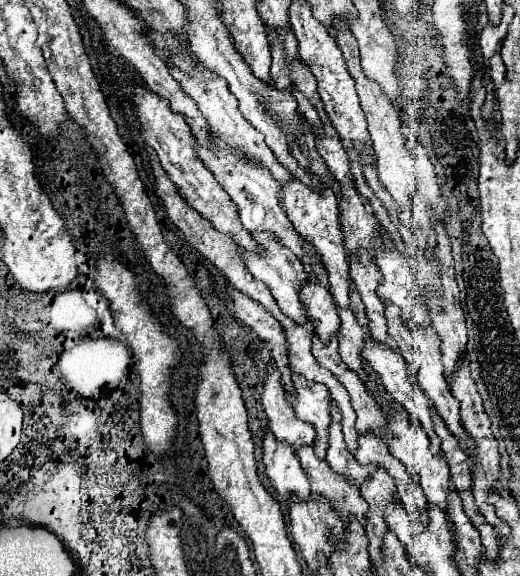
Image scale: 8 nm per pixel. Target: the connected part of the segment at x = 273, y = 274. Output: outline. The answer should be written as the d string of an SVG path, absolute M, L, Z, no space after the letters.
M252 231L252 237L254 237L262 247L266 247L266 255L256 255L256 253L244 251L248 271L250 271L258 281L262 281L266 287L270 287L270 291L272 291L276 303L280 305L280 309L284 311L284 315L288 315L290 319L294 319L298 325L306 325L306 323L308 323L308 315L306 315L304 303L302 303L302 299L300 299L300 291L302 291L304 285L308 283L308 273L306 273L304 267L300 265L300 259L298 259L296 255L292 255L292 251L288 251L288 247L280 247L280 243L276 243L276 237L274 237L274 235Z

